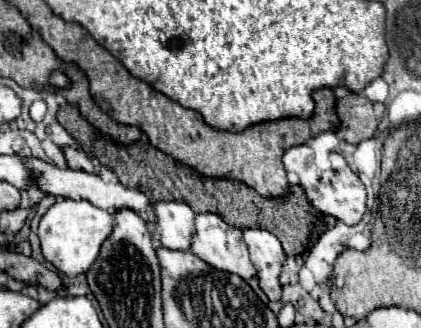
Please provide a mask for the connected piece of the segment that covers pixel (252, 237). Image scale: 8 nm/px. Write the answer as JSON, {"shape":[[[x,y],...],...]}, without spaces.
{"shape":[[[245,229],[243,239],[249,247],[251,261],[257,269],[257,279],[261,289],[271,301],[281,299],[282,286],[279,277],[285,253],[279,239],[265,229]]]}

